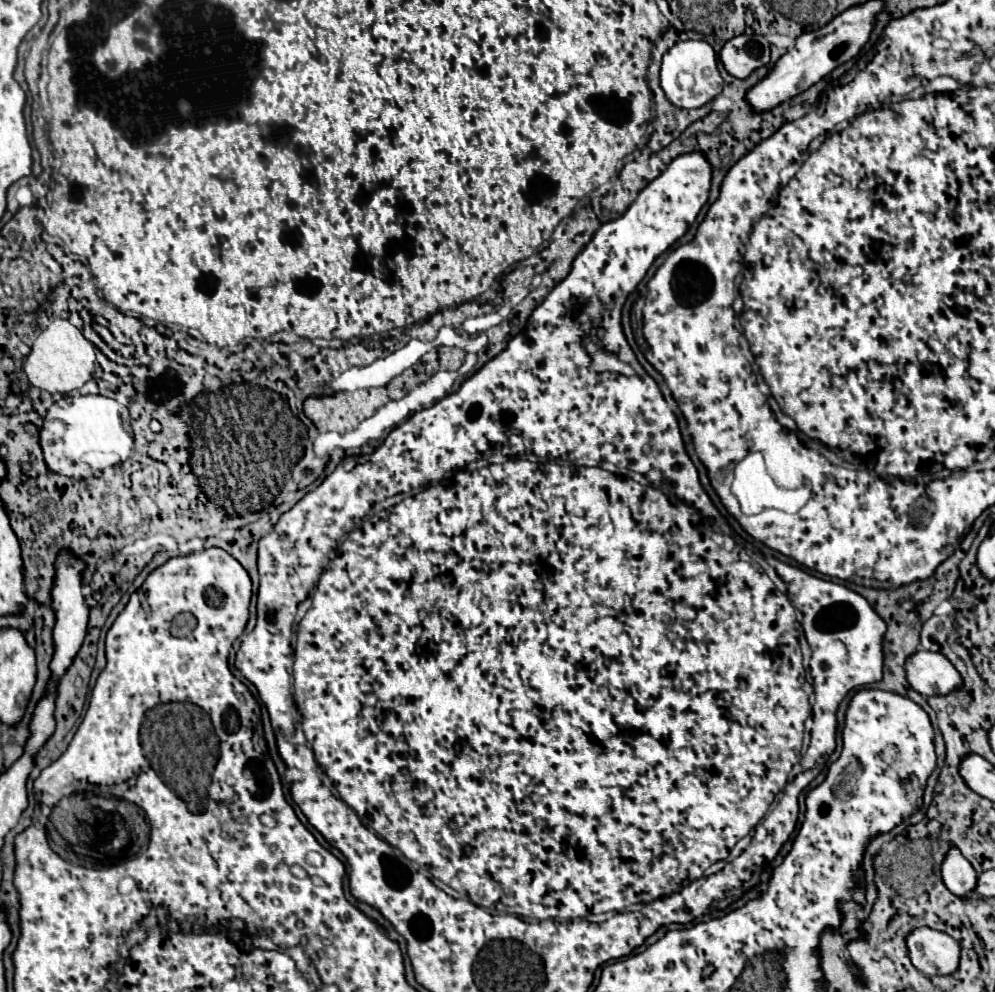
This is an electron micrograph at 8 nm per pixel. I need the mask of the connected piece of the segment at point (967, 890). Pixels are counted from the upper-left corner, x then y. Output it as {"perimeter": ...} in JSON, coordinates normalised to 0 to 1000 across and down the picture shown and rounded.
{"perimeter":[[[963,857],[953,859],[953,865],[947,871],[947,885],[959,903],[975,905],[981,897],[981,879]]]}

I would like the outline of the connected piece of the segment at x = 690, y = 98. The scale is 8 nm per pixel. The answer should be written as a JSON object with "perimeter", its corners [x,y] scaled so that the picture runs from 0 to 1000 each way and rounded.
{"perimeter":[[[706,40],[681,42],[677,48],[673,48],[665,58],[663,81],[665,81],[665,91],[669,93],[669,99],[677,107],[689,109],[689,111],[704,109],[726,93],[726,77],[720,69],[720,54],[716,46],[712,46],[712,42],[706,42]]]}

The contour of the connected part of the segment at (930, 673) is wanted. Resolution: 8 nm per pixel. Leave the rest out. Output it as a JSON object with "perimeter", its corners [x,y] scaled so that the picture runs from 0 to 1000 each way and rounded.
{"perimeter":[[[923,655],[911,667],[915,692],[927,702],[951,702],[969,692],[965,677],[943,657]]]}

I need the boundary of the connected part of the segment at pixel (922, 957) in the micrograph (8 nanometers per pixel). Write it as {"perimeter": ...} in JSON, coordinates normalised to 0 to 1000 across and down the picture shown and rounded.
{"perimeter":[[[923,935],[913,944],[913,958],[917,972],[931,984],[953,984],[963,978],[967,954],[949,940]]]}

